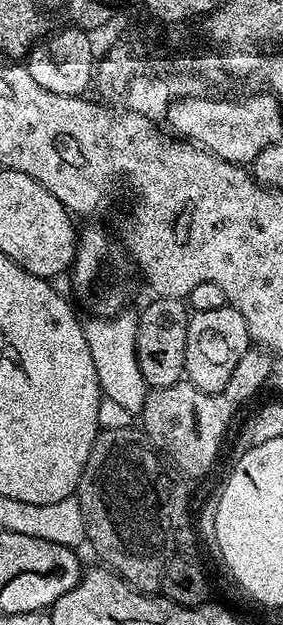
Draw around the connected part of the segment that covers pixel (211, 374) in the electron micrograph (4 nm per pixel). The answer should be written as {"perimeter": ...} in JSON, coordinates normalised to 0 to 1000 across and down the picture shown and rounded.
{"perimeter":[[[820,490],[689,499],[668,514],[664,554],[654,560],[654,605],[714,627],[784,627],[816,606],[848,571],[887,550],[873,515]]]}

